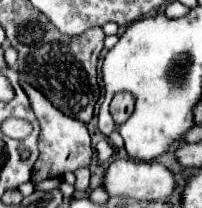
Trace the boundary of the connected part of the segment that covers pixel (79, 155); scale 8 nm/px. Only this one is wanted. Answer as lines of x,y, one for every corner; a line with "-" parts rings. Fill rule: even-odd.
22,82
28,98
30,98
30,104
32,104
32,110
40,122
40,138
38,138
38,150
40,150
40,156
34,164
34,170
32,170
32,184
38,184
46,178
60,178
64,176
66,172
76,172
78,168
84,168
84,166
90,166
92,162
92,156
94,156
94,150
92,150
92,142
90,142
90,134
86,130
86,124
82,124
80,120
72,120
70,116
62,114
60,110
56,110
36,88
32,86
26,86
26,82

